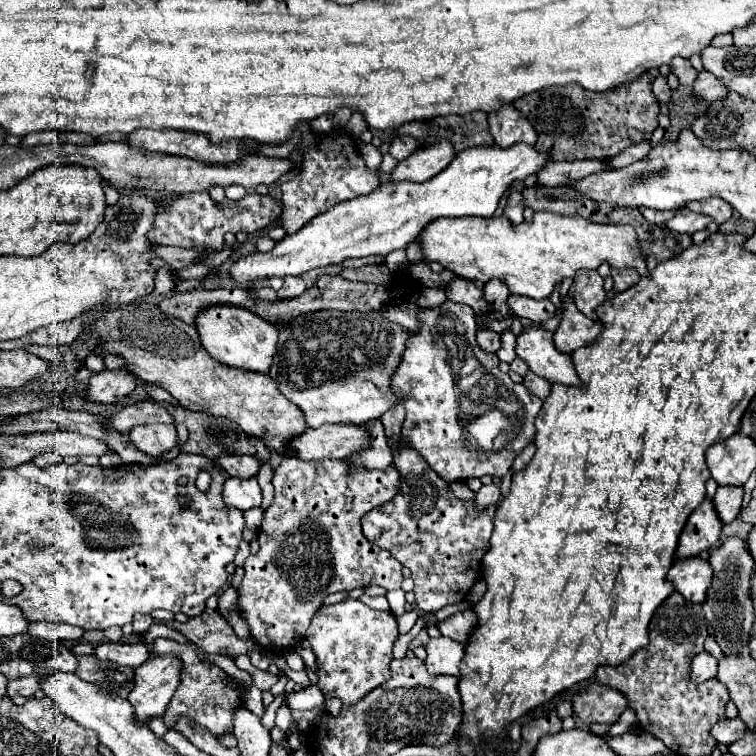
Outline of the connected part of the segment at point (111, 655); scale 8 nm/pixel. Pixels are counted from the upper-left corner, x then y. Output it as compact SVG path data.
M103 642L95 648L95 656L99 660L111 660L115 664L137 668L149 658L149 646L145 642L137 642L137 644Z

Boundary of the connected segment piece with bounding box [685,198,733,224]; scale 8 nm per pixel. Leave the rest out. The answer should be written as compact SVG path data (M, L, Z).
M707 198L703 202L687 202L685 208L689 208L691 212L699 212L699 214L711 216L717 224L727 222L731 218L731 214L733 214L731 206L727 206L727 202L723 202L719 198Z

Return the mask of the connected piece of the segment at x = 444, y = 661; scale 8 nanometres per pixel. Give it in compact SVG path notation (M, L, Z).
M429 638L427 650L427 670L429 674L459 674L459 664L465 656L465 646L451 638Z

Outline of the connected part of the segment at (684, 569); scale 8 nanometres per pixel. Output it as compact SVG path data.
M693 558L691 562L675 562L667 572L667 582L673 584L675 592L693 604L701 604L707 594L707 584L711 582L711 566L703 558Z

